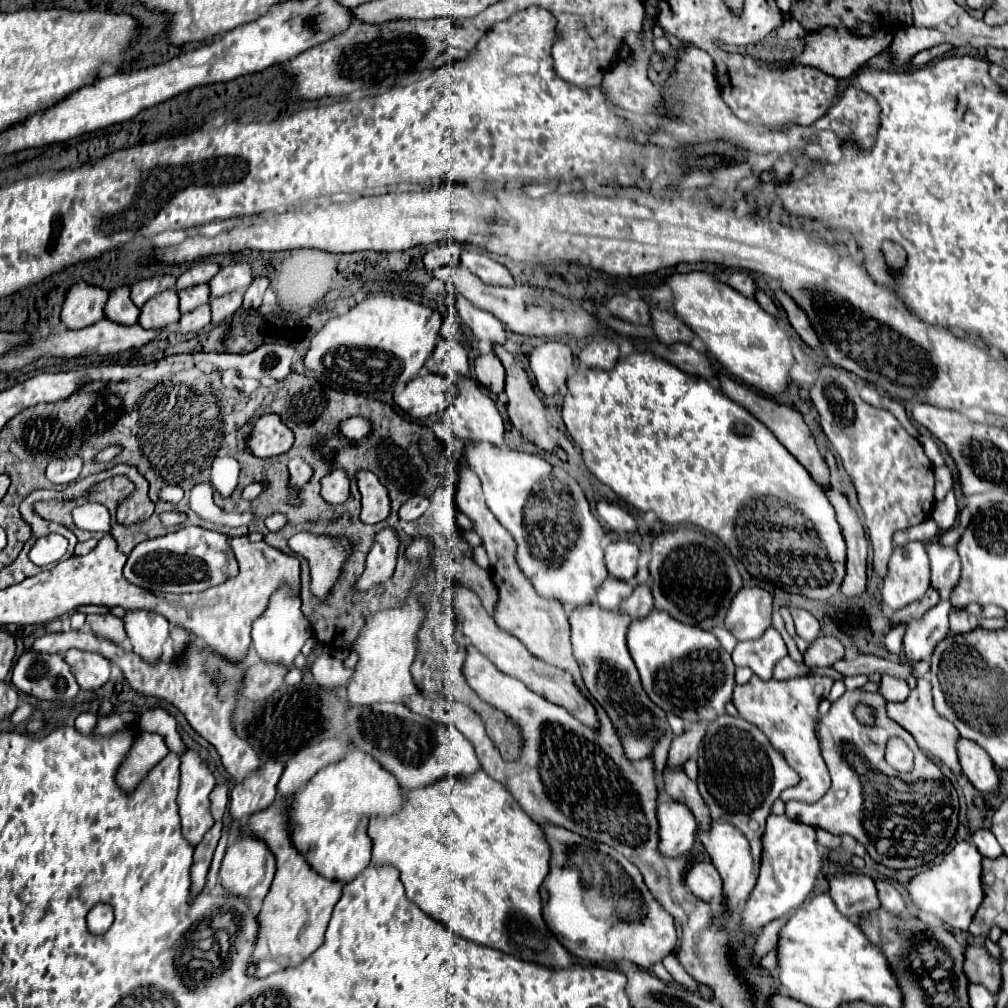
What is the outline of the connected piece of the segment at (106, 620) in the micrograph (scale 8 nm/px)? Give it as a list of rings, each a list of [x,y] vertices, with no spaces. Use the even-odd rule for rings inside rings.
[[[103,613],[103,615],[87,615],[85,623],[89,625],[89,629],[101,637],[101,639],[109,639],[113,643],[123,643],[125,641],[125,629],[123,629],[123,621],[111,613]]]

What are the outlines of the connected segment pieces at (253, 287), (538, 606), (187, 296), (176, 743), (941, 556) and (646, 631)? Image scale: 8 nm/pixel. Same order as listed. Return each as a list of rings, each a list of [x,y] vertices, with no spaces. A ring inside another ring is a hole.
[[[255,277],[253,283],[249,285],[249,289],[245,291],[245,301],[243,301],[243,307],[249,311],[249,309],[257,309],[261,305],[261,299],[263,299],[263,293],[265,289],[269,287],[269,279],[267,277]]]
[[[461,467],[461,471],[459,471],[459,489],[457,489],[457,485],[458,483],[455,488],[455,495],[451,497],[451,486],[444,482],[443,488],[442,486],[439,487],[429,496],[431,502],[430,508],[416,521],[429,519],[429,525],[431,527],[433,527],[433,523],[439,523],[441,527],[445,527],[445,530],[447,530],[447,527],[453,527],[451,526],[452,522],[454,522],[454,526],[459,527],[456,524],[456,514],[459,512],[456,505],[459,505],[459,509],[469,519],[473,519],[475,530],[463,531],[461,529],[461,533],[463,533],[463,539],[472,547],[472,553],[474,555],[472,557],[475,563],[484,569],[489,568],[489,571],[493,573],[493,581],[495,581],[495,585],[499,589],[499,601],[497,601],[495,615],[493,615],[495,623],[503,631],[515,635],[533,655],[537,655],[545,663],[569,671],[573,675],[573,679],[575,679],[575,685],[587,697],[591,697],[589,691],[583,685],[583,679],[581,679],[581,673],[579,673],[579,665],[577,665],[577,661],[573,657],[573,651],[571,651],[571,643],[569,643],[569,621],[567,621],[567,615],[565,615],[565,605],[561,601],[557,601],[557,599],[545,599],[545,597],[537,595],[537,591],[533,589],[533,585],[525,579],[523,571],[517,567],[517,561],[515,561],[517,543],[511,537],[511,533],[489,511],[489,507],[485,503],[485,497],[483,497],[483,491],[481,491],[481,481],[477,479],[477,475],[473,475],[473,471],[469,471],[469,467]],[[448,501],[454,504],[454,510],[448,510],[448,503],[450,503]],[[476,531],[483,537],[483,546],[482,540]],[[483,547],[487,549],[489,559]]]
[[[197,285],[197,287],[187,287],[185,291],[177,291],[179,293],[179,305],[181,305],[181,313],[193,311],[199,305],[207,303],[209,299],[209,287],[207,285]]]
[[[157,707],[157,709],[149,709],[149,711],[141,713],[139,719],[141,719],[139,727],[141,727],[143,731],[151,731],[151,733],[163,735],[165,741],[167,741],[167,747],[169,747],[171,751],[175,751],[177,755],[183,753],[183,747],[185,747],[185,745],[183,745],[179,733],[177,733],[177,729],[175,729],[175,719],[173,719],[173,715],[169,715],[165,709]]]
[[[933,541],[927,543],[927,553],[931,559],[931,585],[939,589],[941,599],[949,599],[951,589],[959,581],[959,573],[961,573],[961,561],[957,549]]]
[[[653,609],[645,619],[635,619],[627,631],[627,647],[641,675],[641,685],[655,705],[667,713],[687,715],[695,711],[697,719],[715,719],[725,713],[725,703],[733,693],[735,665],[731,655],[717,643],[711,631],[685,625],[665,611]]]

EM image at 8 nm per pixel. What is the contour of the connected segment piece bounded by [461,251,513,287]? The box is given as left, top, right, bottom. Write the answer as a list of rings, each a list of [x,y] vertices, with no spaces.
[[[463,251],[461,253],[461,265],[467,267],[473,275],[477,275],[483,283],[493,283],[493,285],[503,285],[503,287],[513,287],[513,277],[511,273],[497,261],[493,261],[485,253],[473,253],[473,251]]]

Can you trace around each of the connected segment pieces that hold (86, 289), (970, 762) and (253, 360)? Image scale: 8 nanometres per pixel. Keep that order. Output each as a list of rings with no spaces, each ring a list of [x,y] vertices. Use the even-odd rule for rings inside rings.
[[[75,283],[63,303],[61,321],[67,329],[83,329],[101,319],[105,319],[105,303],[109,293],[101,287],[93,287],[87,283]],[[77,325],[77,327],[71,327]]]
[[[969,739],[957,741],[959,761],[963,767],[963,775],[979,789],[981,793],[995,793],[999,789],[999,775],[985,751],[979,745],[971,743]]]
[[[265,343],[257,347],[251,353],[235,355],[235,353],[211,353],[211,361],[215,357],[215,369],[225,371],[233,369],[241,377],[249,379],[275,379],[281,381],[285,375],[291,373],[291,359],[295,355],[295,349],[291,345],[279,345],[279,343]]]

